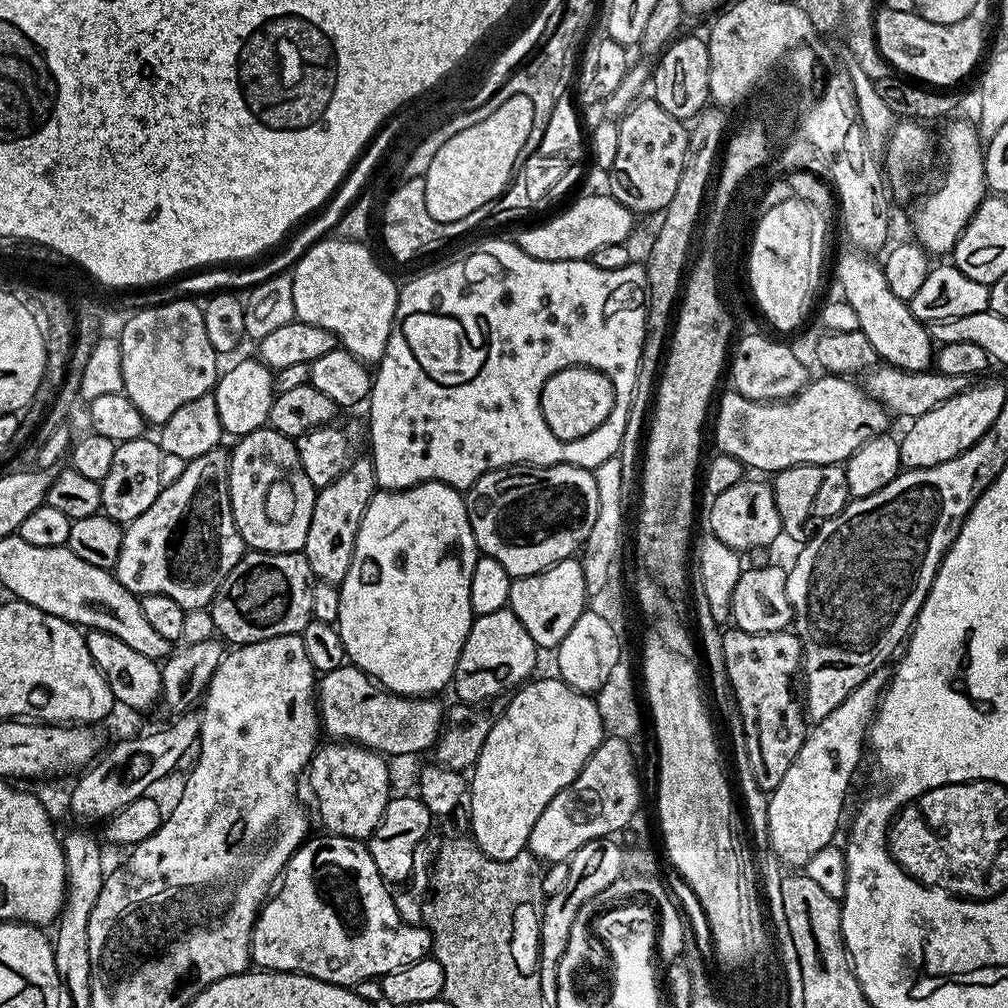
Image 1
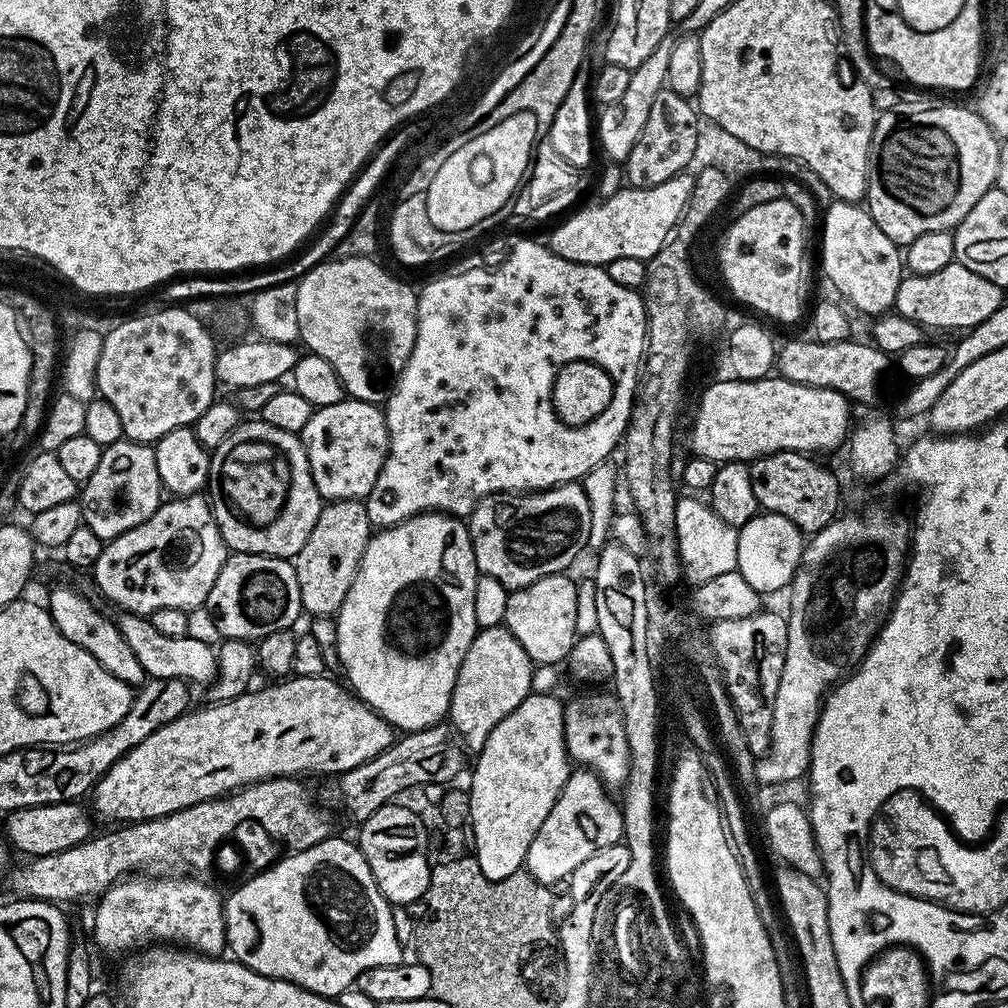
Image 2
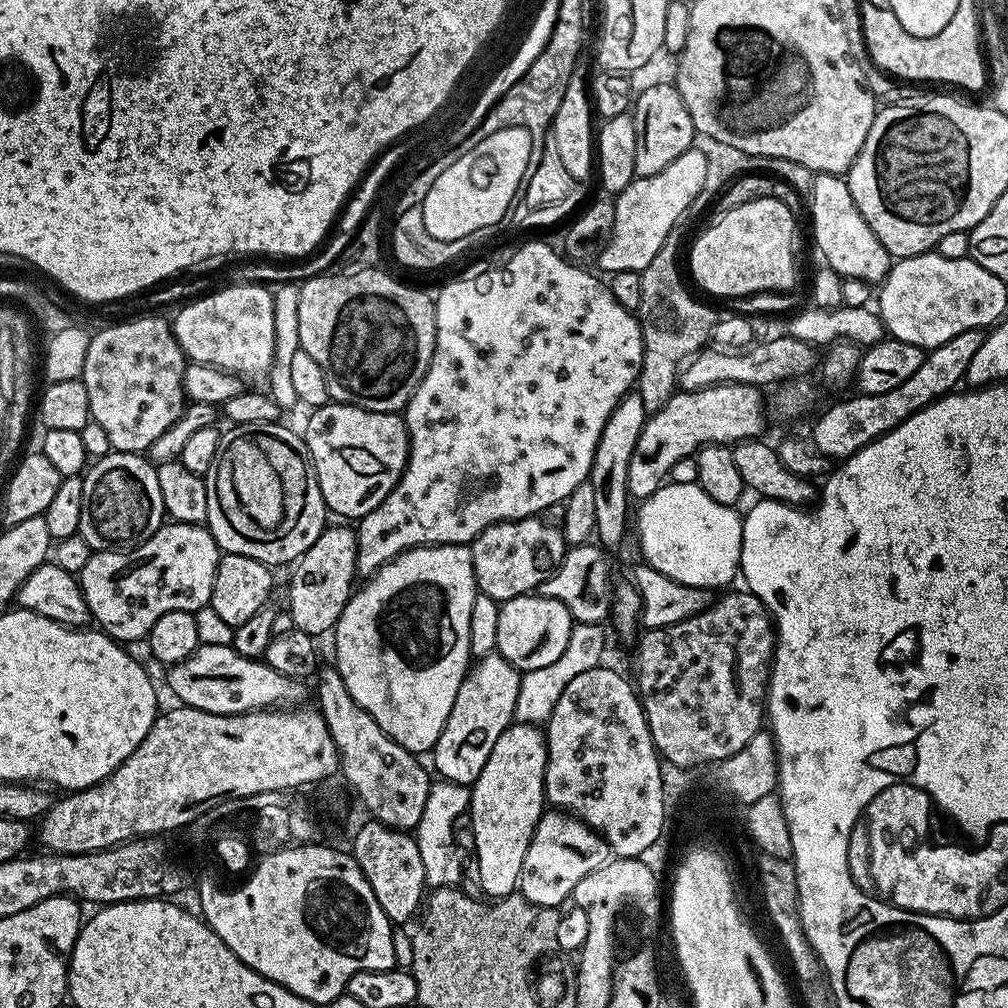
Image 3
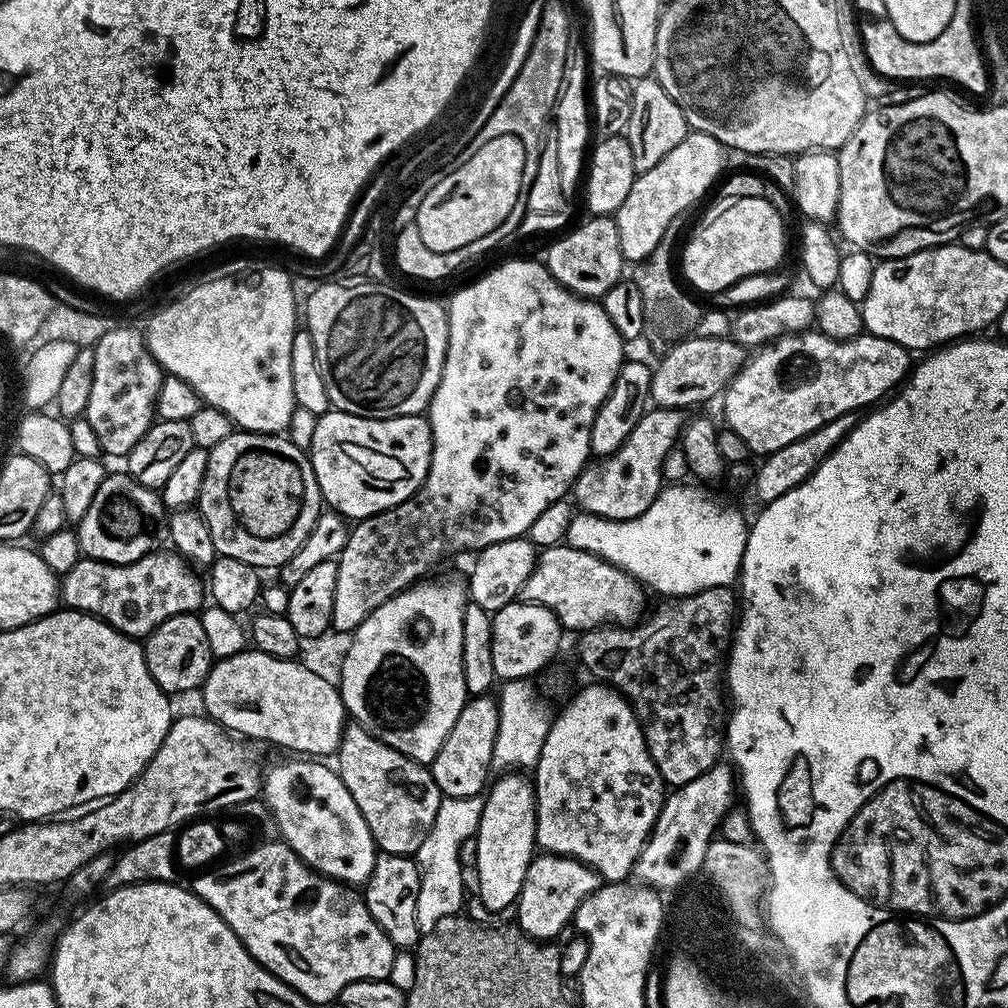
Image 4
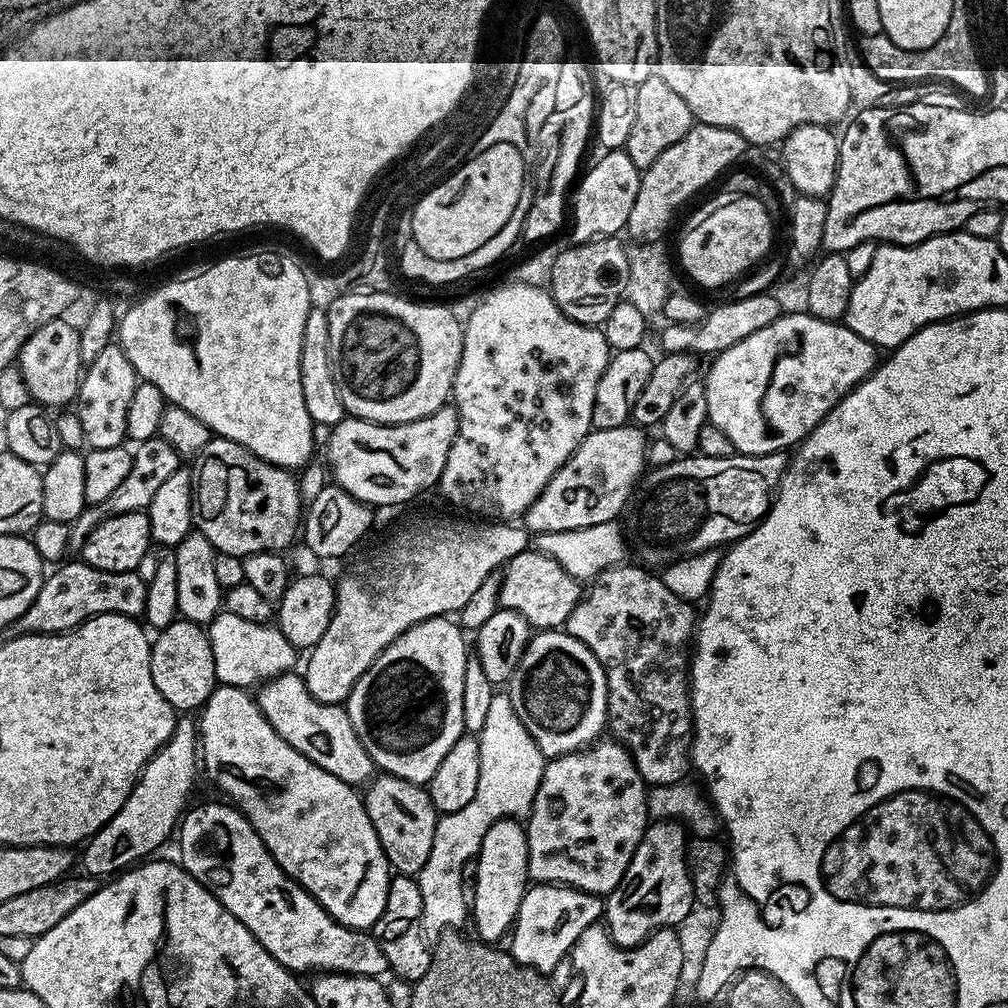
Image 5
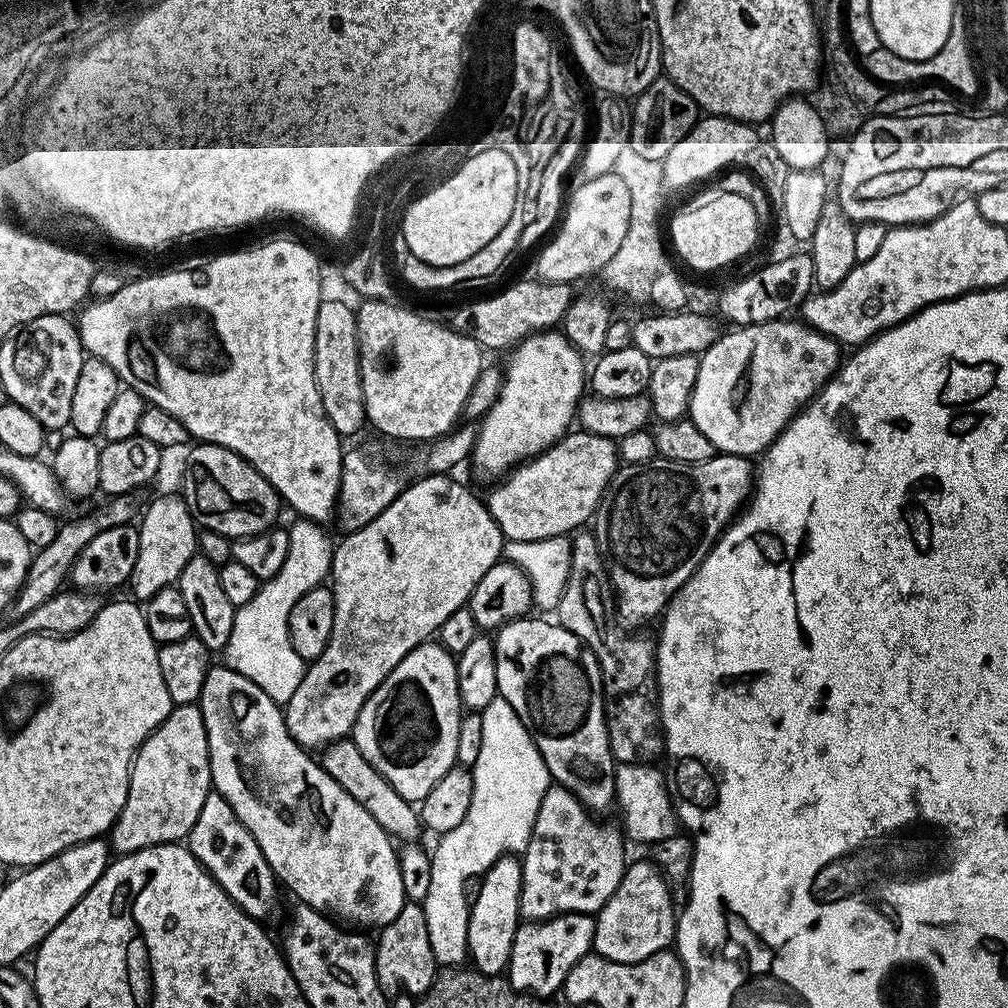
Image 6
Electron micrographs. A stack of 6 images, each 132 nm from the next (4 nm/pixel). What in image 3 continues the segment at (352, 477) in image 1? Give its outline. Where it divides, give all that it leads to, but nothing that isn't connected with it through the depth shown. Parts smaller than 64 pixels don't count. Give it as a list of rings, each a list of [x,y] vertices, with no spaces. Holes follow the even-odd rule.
[[[340,524],[334,525],[333,528],[332,525],[325,527],[324,532],[318,534],[314,546],[302,553],[291,569],[292,581],[288,584],[286,608],[294,618],[294,628],[310,634],[313,638],[320,638],[323,632],[331,633],[335,629],[342,610],[352,597],[352,579],[357,579],[358,576],[356,533],[351,527]]]

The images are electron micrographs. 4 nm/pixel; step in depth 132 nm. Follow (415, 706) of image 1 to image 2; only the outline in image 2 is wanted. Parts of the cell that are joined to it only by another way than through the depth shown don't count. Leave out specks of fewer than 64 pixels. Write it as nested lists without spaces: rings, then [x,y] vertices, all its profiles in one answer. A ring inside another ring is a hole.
[[[293,675],[291,678],[281,679],[279,682],[272,682],[269,688],[249,690],[233,700],[221,700],[209,703],[209,708],[189,710],[174,722],[154,730],[146,742],[138,742],[134,750],[130,750],[110,770],[104,773],[104,777],[96,783],[95,788],[90,793],[90,808],[97,817],[101,816],[104,820],[116,820],[112,822],[135,822],[137,820],[153,820],[174,814],[178,810],[186,810],[198,802],[215,800],[217,796],[227,796],[229,792],[235,792],[241,788],[247,788],[249,784],[256,784],[259,780],[273,780],[279,776],[295,776],[297,778],[307,777],[307,772],[333,772],[339,774],[346,770],[354,770],[354,766],[362,766],[362,762],[370,762],[378,754],[382,754],[391,746],[394,739],[394,729],[392,725],[386,723],[368,704],[365,704],[359,696],[353,694],[343,683],[339,684],[336,680],[331,680],[331,675],[315,676],[306,678],[305,676]]]

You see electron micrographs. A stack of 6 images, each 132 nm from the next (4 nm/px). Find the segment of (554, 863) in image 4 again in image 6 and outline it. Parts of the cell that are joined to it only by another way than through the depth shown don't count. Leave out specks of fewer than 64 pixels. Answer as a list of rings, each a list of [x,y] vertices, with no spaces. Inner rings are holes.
[[[567,912],[548,920],[521,923],[514,934],[508,959],[508,983],[521,994],[541,998],[552,998],[555,992],[557,995],[573,966],[593,951],[595,929],[596,917],[587,912]]]

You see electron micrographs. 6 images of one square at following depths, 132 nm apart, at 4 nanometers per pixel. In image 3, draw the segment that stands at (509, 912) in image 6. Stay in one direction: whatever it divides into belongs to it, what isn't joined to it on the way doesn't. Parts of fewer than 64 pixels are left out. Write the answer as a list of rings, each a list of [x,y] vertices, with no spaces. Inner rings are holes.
[[[513,722],[502,738],[494,742],[494,750],[490,750],[482,774],[478,774],[475,784],[471,785],[470,813],[477,843],[474,858],[485,897],[511,896],[517,891],[530,838],[546,811],[544,775],[547,757],[545,733],[537,725]]]

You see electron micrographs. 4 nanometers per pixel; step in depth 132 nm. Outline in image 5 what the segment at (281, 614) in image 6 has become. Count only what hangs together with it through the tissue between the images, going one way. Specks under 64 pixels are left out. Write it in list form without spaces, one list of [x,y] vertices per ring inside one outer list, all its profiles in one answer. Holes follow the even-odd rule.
[[[221,610],[206,625],[206,631],[214,650],[214,670],[220,684],[233,684],[236,688],[247,689],[252,686],[248,684],[259,686],[297,667],[297,649],[282,635],[279,627],[271,623],[246,622],[246,618],[238,618],[238,614]]]

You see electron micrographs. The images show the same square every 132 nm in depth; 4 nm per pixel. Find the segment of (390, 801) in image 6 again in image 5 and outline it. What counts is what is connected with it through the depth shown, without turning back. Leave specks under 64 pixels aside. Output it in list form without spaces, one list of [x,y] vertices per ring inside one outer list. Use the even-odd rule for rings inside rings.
[[[291,671],[266,680],[259,685],[255,698],[270,726],[274,726],[274,730],[278,730],[280,737],[294,746],[298,754],[310,758],[310,762],[347,784],[364,786],[371,781],[374,765],[350,722],[347,707],[318,702],[314,694],[310,694],[303,675]]]

